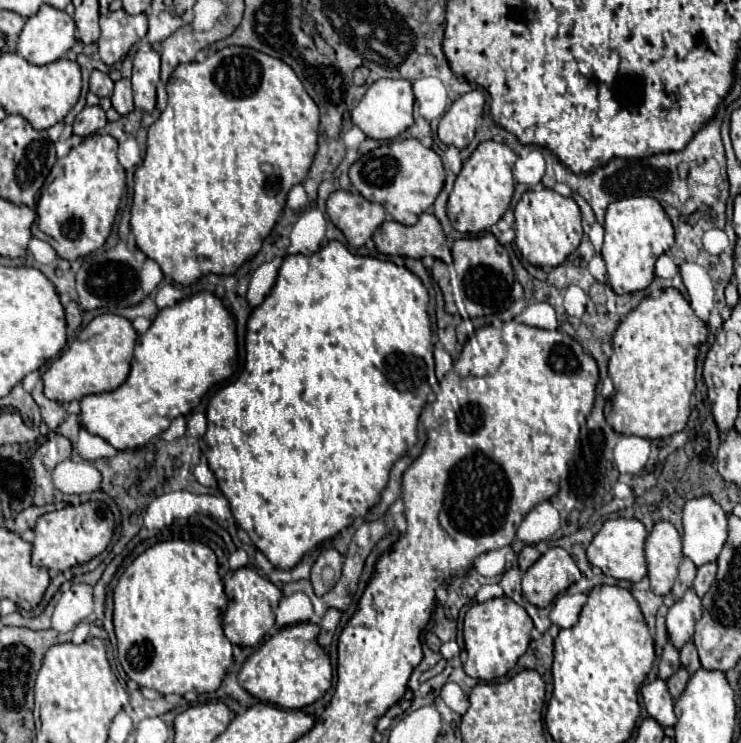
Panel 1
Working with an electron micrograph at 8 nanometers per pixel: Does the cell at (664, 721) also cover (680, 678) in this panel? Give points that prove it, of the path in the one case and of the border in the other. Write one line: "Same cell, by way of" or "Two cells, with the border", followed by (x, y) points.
Two cells, with the border (667, 681), (668, 692), (670, 692), (672, 698), (675, 701)

